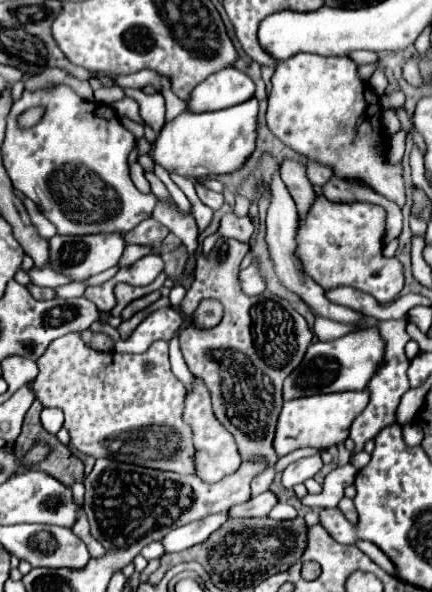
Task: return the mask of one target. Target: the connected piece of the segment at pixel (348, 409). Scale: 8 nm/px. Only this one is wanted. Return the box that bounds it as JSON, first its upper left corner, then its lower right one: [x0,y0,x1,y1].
[274,392,368,456]

